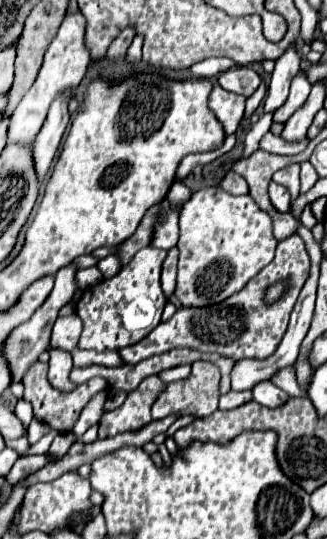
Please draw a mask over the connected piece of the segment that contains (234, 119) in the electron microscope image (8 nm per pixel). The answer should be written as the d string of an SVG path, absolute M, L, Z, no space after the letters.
M219 84L213 86L211 94L209 94L209 108L215 114L215 118L221 122L225 136L233 134L241 122L245 111L246 98L237 96L237 94L229 94L225 92Z

